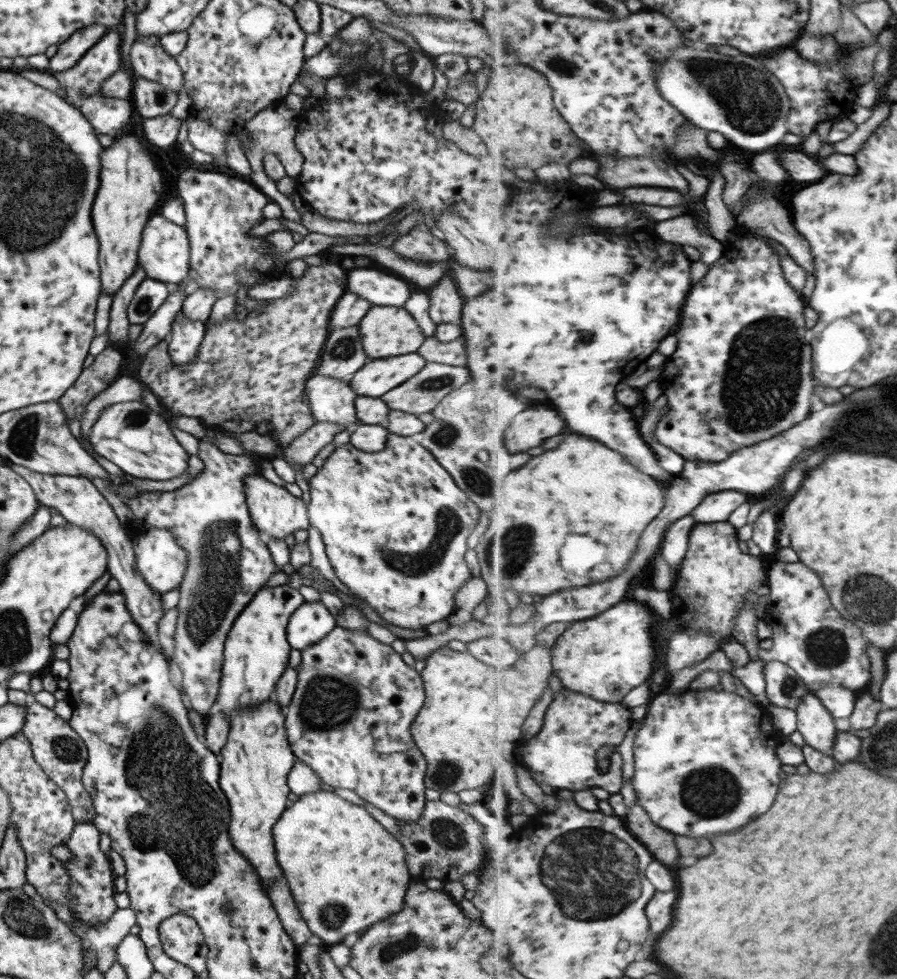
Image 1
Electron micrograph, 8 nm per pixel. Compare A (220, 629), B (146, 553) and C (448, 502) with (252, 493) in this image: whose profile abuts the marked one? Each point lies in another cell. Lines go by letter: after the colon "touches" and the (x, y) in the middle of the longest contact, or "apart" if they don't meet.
A: touches (245, 501)
B: apart
C: touches (306, 516)

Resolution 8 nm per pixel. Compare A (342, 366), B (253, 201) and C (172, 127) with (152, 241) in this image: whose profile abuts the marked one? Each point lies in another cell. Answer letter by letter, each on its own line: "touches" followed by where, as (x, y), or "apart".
A: apart
B: touches (188, 248)
C: apart

